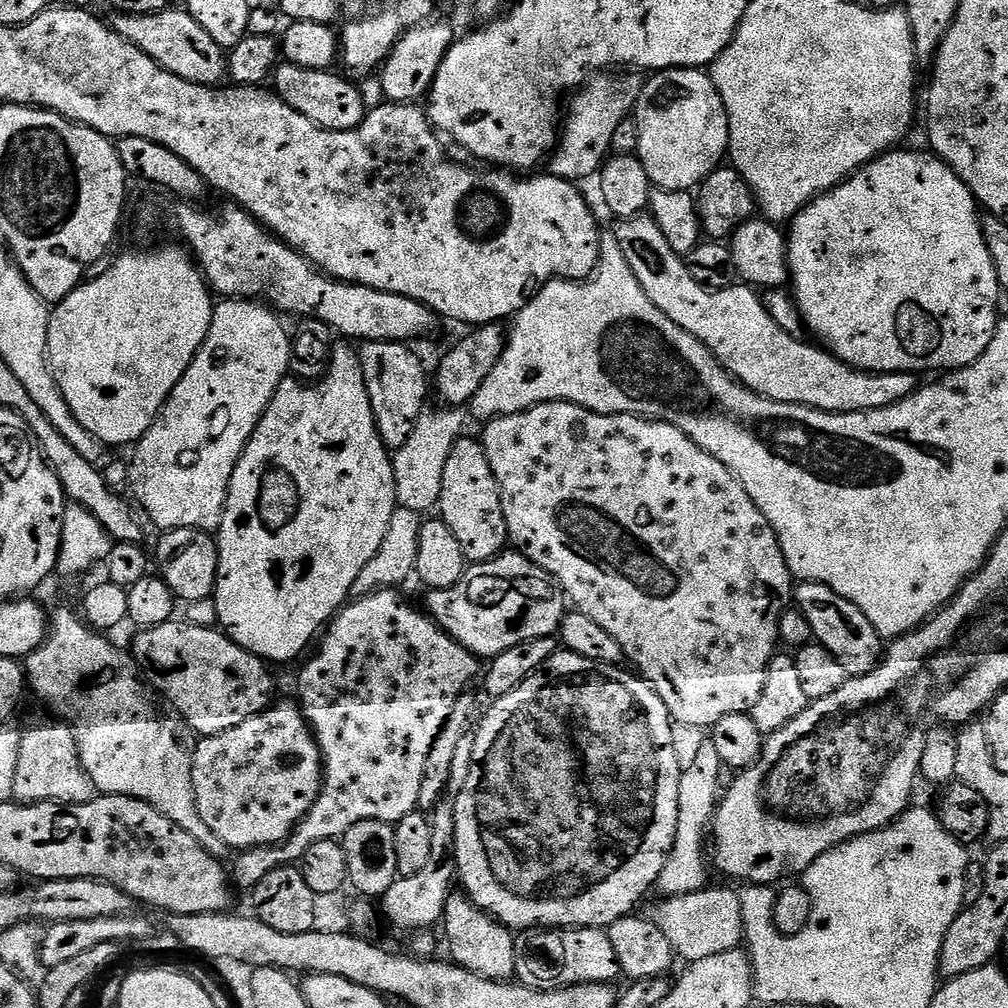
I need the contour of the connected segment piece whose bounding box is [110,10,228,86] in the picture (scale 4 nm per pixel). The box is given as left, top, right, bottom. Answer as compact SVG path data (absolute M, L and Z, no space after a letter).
M169 10L158 14L146 14L145 16L121 12L113 15L113 17L113 20L110 20L111 28L119 36L126 38L126 42L138 46L138 50L142 50L142 54L146 54L154 63L165 68L170 74L174 74L186 82L209 86L219 85L225 79L228 70L228 58L225 49L220 48L218 42L214 42L214 38L210 38L210 34L206 34L206 30L202 30L202 26L198 26L198 22L194 22L194 18L186 10L180 10L180 12Z

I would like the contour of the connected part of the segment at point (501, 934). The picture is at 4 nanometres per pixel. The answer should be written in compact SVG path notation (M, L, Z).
M456 890L449 895L442 917L443 928L448 935L447 955L451 963L477 972L487 980L508 982L516 976L516 936L513 929L499 924L493 916L469 900L463 891Z

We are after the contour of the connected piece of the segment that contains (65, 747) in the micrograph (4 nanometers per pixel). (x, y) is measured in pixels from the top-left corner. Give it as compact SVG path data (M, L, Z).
M64 722L36 724L20 737L18 770L14 770L12 800L21 804L85 804L98 793L80 761L76 735Z

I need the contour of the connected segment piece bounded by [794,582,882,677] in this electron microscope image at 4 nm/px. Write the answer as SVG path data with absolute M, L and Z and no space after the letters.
M800 582L794 588L794 604L802 614L806 614L806 622L810 622L815 643L821 644L838 662L842 662L842 670L848 672L849 677L865 676L874 670L882 659L882 638L874 626L870 626L870 618L854 606L854 602L846 602L834 590L825 584Z

